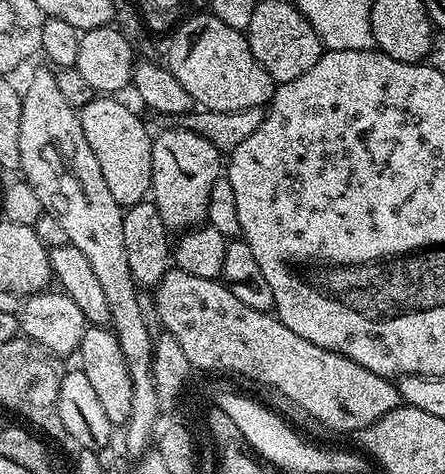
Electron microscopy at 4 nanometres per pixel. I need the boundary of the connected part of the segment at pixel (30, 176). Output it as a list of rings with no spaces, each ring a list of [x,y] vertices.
[[[53,70],[38,71],[34,79],[26,83],[26,91],[21,92],[22,112],[20,113],[20,171],[24,181],[36,189],[36,197],[40,197],[40,205],[45,214],[56,217],[68,233],[68,243],[87,257],[88,263],[95,270],[95,276],[99,278],[103,286],[105,300],[108,301],[110,327],[120,341],[120,349],[124,352],[125,360],[128,361],[129,375],[132,377],[133,397],[132,413],[129,421],[124,425],[126,431],[126,447],[135,455],[143,454],[149,448],[149,441],[153,440],[159,413],[162,406],[156,397],[155,382],[151,377],[151,361],[153,359],[153,334],[150,335],[142,305],[138,297],[138,284],[135,282],[132,271],[128,265],[126,249],[124,249],[123,208],[113,200],[112,193],[105,184],[104,173],[101,172],[97,158],[94,156],[88,140],[84,137],[84,129],[80,125],[80,114],[72,105],[68,105],[67,99],[60,93],[56,85],[56,74]]]

